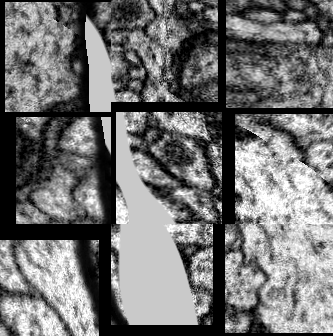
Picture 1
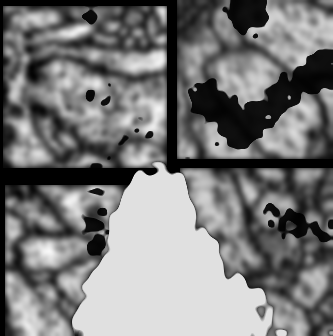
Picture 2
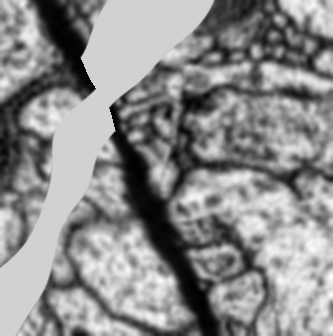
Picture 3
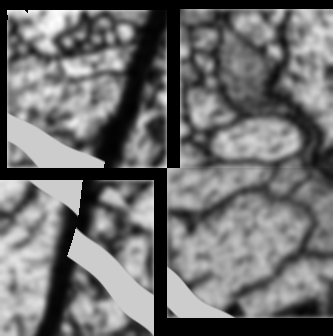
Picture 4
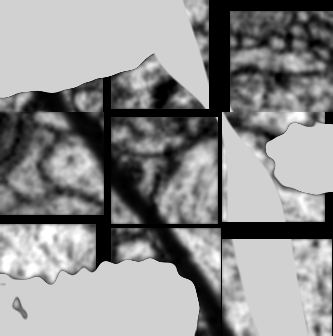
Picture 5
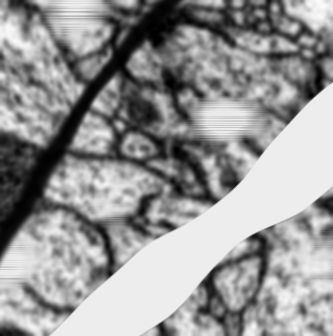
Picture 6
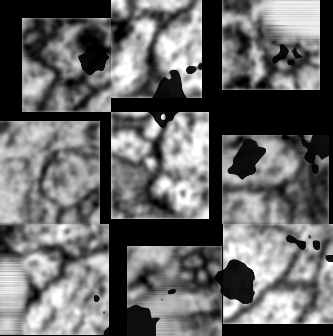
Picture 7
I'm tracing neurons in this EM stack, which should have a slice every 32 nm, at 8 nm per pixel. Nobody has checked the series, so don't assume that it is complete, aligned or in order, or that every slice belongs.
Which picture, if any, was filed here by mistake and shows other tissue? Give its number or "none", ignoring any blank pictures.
none

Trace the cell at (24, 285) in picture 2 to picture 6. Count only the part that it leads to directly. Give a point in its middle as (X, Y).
(186, 317)

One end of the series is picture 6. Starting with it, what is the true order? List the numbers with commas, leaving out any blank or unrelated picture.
6, 2, 7, 4, 3, 5, 1

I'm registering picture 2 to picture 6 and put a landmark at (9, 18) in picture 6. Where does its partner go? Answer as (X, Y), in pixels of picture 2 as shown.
(207, 185)

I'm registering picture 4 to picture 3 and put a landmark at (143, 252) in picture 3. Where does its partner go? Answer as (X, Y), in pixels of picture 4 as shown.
(250, 216)

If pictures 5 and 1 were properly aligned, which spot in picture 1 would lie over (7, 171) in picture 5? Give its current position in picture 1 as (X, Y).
(39, 196)

